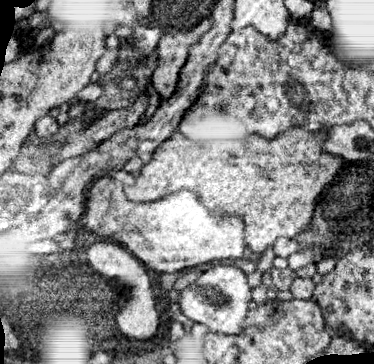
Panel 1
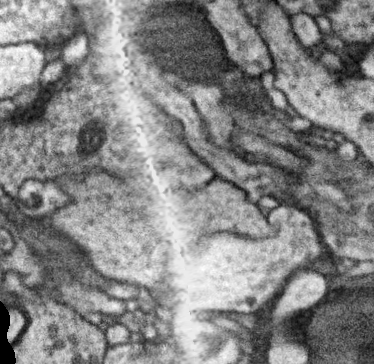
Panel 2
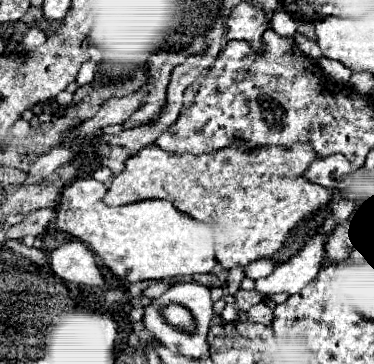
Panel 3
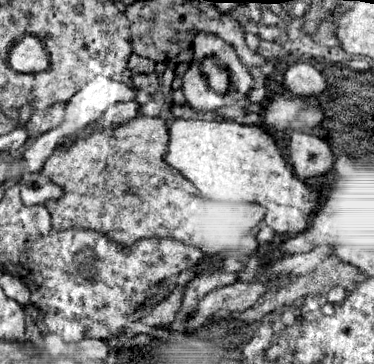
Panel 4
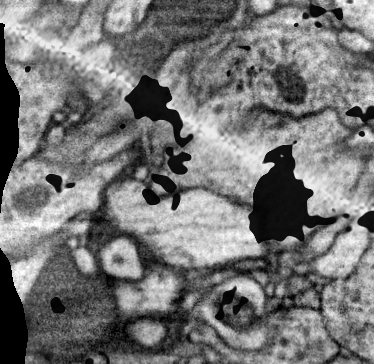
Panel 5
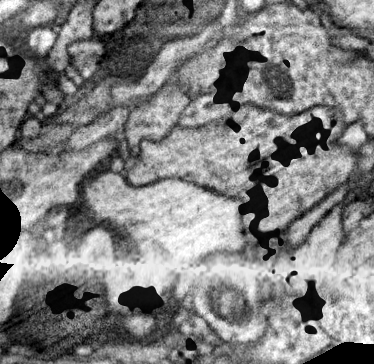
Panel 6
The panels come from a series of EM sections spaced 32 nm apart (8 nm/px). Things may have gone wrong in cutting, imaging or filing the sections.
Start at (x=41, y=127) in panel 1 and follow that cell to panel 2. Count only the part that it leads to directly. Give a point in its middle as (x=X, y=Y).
(x=346, y=151)

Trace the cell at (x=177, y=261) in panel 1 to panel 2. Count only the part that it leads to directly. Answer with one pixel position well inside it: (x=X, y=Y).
(x=231, y=275)

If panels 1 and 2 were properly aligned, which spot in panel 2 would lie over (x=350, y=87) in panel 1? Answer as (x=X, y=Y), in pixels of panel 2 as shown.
(x=36, y=144)

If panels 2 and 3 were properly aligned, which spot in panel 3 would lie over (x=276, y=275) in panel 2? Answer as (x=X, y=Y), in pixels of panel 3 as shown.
(x=100, y=247)

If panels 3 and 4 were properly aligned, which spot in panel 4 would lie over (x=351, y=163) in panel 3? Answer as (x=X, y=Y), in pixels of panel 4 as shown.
(x=19, y=193)

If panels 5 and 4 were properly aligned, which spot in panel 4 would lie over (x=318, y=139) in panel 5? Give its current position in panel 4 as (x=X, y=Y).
(x=75, y=205)

